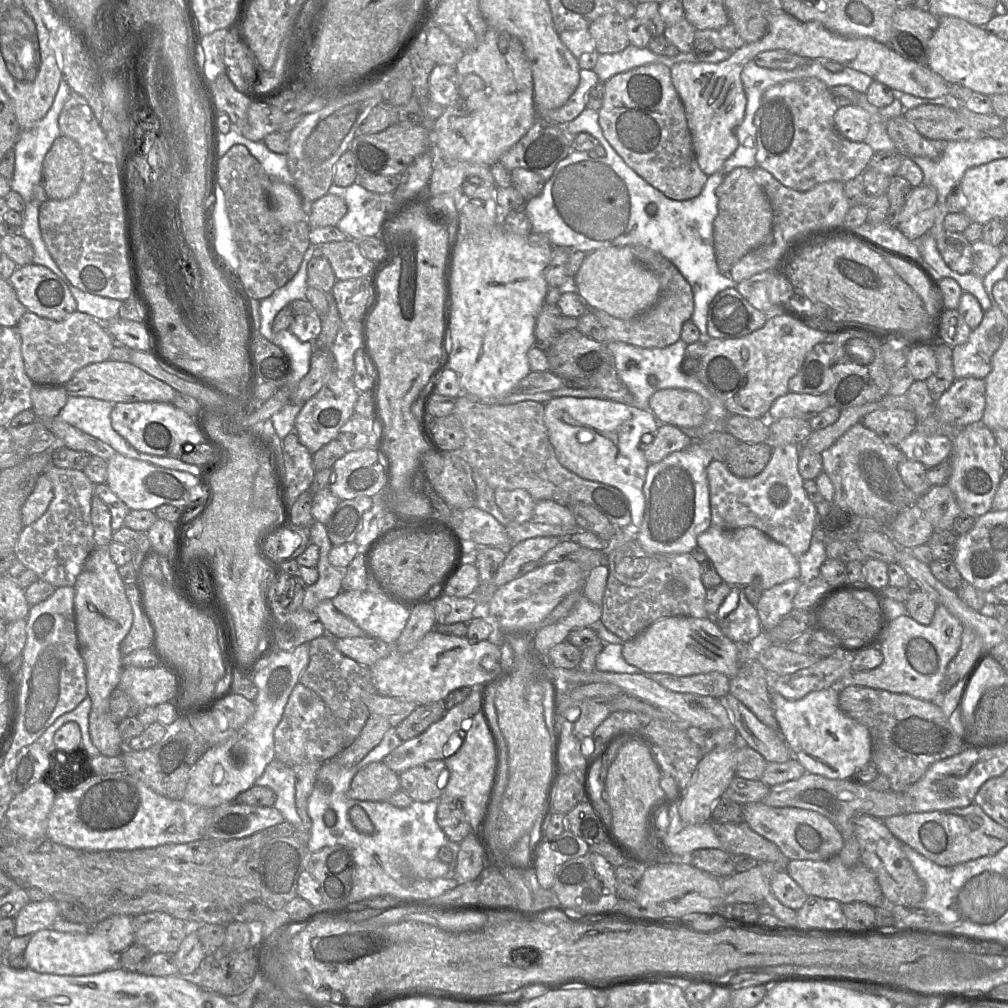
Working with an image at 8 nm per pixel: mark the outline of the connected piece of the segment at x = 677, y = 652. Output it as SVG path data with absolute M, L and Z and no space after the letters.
M670 616L659 619L622 645L624 660L644 673L690 676L720 672L729 679L740 671L738 645L725 636L712 618Z

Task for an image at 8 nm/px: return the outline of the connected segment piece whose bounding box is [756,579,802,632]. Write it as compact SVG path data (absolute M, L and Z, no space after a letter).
M792 579L763 591L756 605L763 632L772 630L794 609L794 597L801 584Z

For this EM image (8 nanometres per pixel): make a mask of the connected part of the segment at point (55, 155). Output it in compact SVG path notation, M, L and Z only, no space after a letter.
M59 135L46 153L42 165L42 184L48 199L63 200L73 196L82 179L83 159L78 144Z

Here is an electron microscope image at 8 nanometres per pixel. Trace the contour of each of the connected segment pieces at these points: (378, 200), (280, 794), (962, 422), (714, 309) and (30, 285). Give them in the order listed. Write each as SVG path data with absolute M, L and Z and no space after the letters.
M332 183L328 191L343 198L348 206L347 214L339 221L337 228L353 240L365 237L382 237L384 222L393 205L393 194L368 191L358 183L339 187Z
M276 758L265 768L255 785L271 788L276 794L273 805L280 811L284 820L291 823L296 832L303 832L303 825L295 805L295 773L293 767Z
M955 379L935 403L935 415L944 425L963 429L981 423L986 404L983 379Z
M728 288L709 304L707 333L710 338L740 338L760 329L767 319L768 316L753 307L736 288Z
M30 263L17 267L9 282L27 311L39 317L61 321L77 311L67 285L43 265Z

